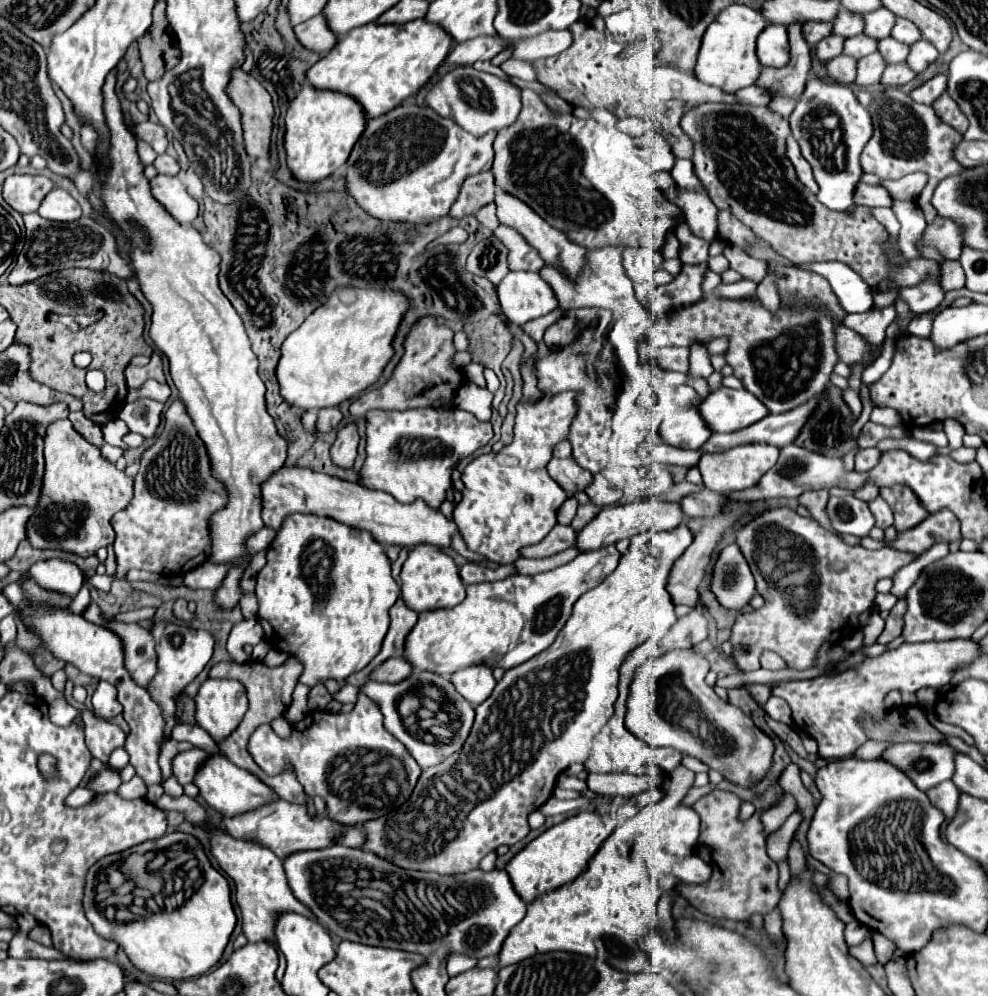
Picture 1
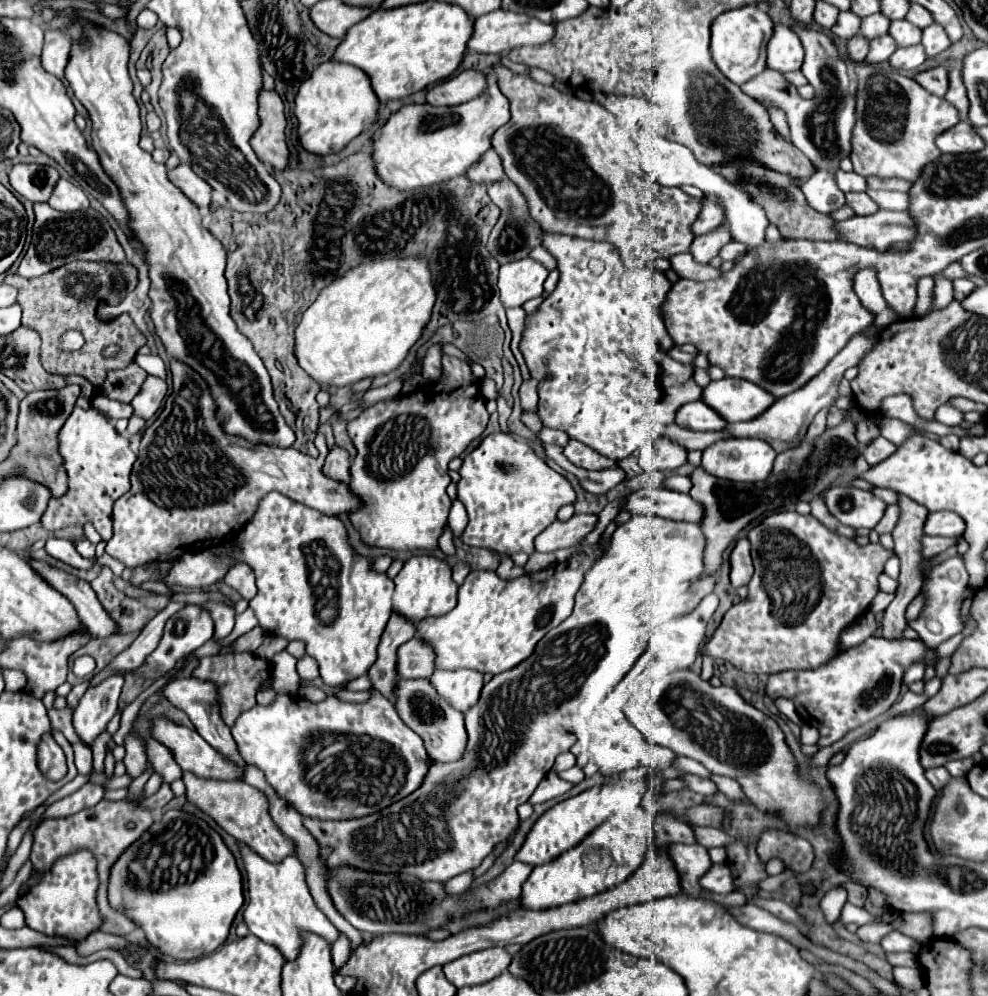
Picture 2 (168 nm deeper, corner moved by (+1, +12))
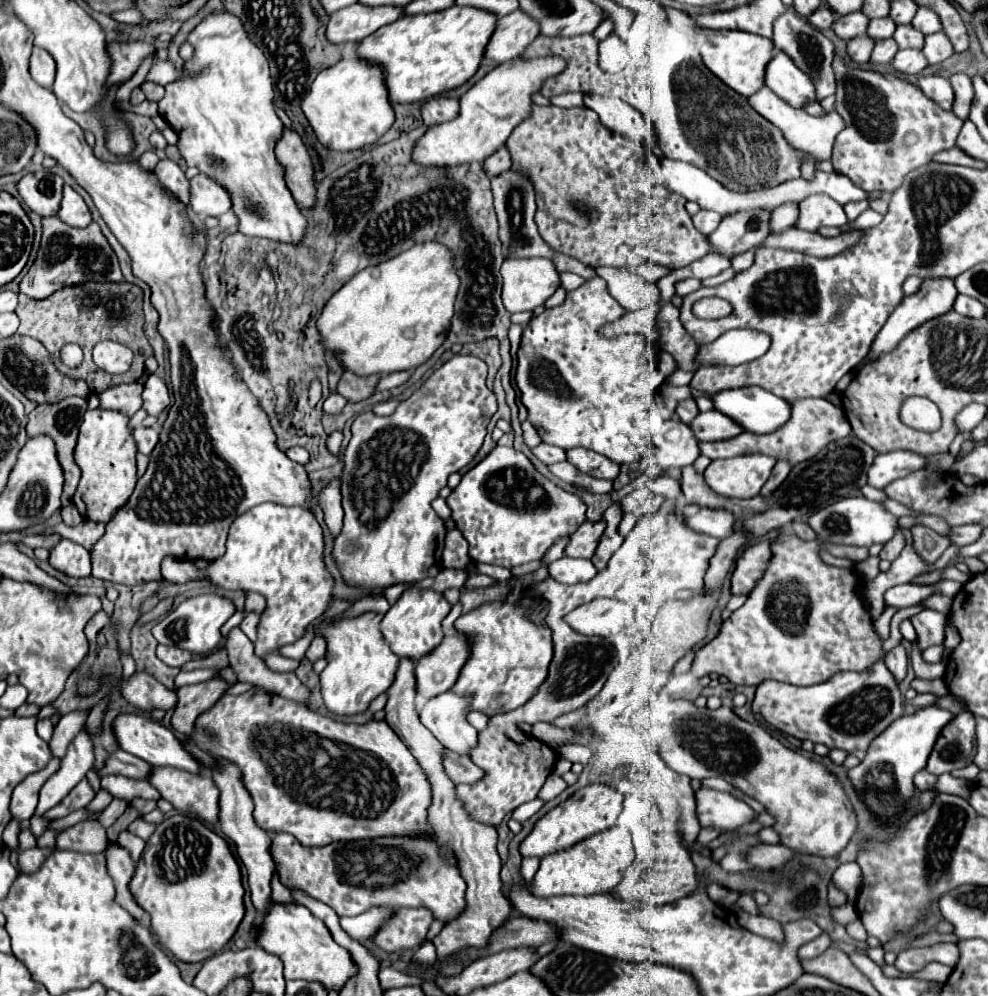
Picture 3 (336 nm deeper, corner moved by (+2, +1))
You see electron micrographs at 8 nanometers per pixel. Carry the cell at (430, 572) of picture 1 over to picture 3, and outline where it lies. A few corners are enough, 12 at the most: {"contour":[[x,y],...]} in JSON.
{"contour":[[409,589],[381,633],[397,657],[419,661],[443,641],[441,593]]}

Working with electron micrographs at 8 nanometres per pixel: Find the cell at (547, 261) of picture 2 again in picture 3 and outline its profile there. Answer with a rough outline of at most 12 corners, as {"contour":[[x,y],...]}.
{"contour":[[561,273],[561,283],[567,293],[579,289],[585,279],[575,273]]}

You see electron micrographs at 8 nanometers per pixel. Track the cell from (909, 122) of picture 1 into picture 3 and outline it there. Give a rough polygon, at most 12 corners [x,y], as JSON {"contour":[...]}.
{"contour":[[837,53],[831,163],[889,197],[963,121]]}

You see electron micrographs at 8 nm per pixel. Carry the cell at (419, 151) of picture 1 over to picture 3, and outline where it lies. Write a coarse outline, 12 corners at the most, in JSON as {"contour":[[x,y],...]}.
{"contour":[[517,57],[415,145],[419,165],[485,161],[531,115],[563,57]]}

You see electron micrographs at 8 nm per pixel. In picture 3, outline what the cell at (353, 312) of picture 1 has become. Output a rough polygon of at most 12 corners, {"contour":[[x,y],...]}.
{"contour":[[425,241],[367,267],[317,321],[357,375],[417,369],[461,281]]}

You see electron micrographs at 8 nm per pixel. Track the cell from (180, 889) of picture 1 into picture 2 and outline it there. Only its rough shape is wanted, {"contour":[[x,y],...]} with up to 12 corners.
{"contour":[[168,810],[112,864],[108,902],[176,960],[244,904],[218,832]]}

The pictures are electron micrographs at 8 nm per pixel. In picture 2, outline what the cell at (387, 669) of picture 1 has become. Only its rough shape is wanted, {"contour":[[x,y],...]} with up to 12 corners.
{"contour":[[420,638],[398,648],[400,678],[430,678],[434,652]]}

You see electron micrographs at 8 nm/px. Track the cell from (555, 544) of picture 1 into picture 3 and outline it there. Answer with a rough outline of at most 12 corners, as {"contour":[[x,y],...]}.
{"contour":[[605,519],[585,521],[565,549],[567,557],[591,559]]}

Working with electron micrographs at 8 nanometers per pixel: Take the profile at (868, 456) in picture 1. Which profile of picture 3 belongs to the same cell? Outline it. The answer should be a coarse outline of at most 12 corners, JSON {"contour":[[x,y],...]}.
{"contour":[[913,451],[877,455],[869,485],[883,489],[913,469],[925,455]]}

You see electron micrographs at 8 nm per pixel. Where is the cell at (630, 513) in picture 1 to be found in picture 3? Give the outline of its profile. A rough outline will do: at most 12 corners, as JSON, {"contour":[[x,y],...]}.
{"contour":[[681,505],[695,531],[725,539],[737,517],[725,509]]}

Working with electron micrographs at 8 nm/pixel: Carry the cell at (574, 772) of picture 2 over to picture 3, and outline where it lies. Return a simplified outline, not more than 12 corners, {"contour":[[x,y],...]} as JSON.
{"contour":[[557,773],[541,787],[537,797],[543,801],[555,799],[565,791],[565,783]]}

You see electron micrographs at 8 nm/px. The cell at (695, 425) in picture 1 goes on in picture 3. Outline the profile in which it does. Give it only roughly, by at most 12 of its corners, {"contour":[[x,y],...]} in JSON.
{"contour":[[721,411],[699,413],[689,427],[699,441],[745,431]]}

